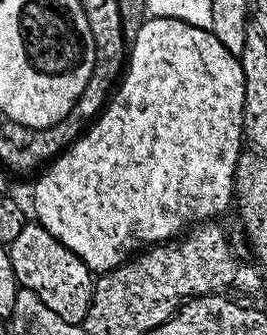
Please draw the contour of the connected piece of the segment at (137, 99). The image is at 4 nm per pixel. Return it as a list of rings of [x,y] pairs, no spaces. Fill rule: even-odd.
[[[154,16],[146,19],[138,31],[127,52],[127,67],[119,80],[119,87],[112,93],[103,111],[88,125],[87,131],[73,141],[60,156],[56,157],[40,173],[37,185],[33,188],[33,208],[37,211],[36,223],[42,224],[67,250],[71,250],[89,267],[94,274],[110,272],[124,264],[134,254],[146,246],[163,244],[180,237],[186,230],[194,226],[212,221],[220,212],[230,211],[234,203],[233,179],[235,178],[235,162],[243,151],[243,113],[245,111],[245,79],[240,59],[233,56],[215,38],[208,28],[191,26],[187,22],[179,22],[171,18]]]

